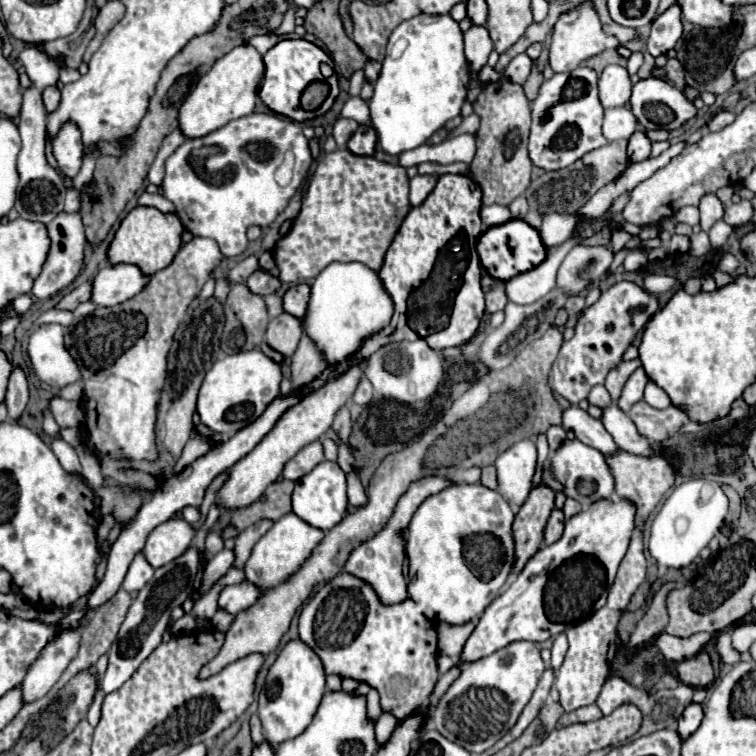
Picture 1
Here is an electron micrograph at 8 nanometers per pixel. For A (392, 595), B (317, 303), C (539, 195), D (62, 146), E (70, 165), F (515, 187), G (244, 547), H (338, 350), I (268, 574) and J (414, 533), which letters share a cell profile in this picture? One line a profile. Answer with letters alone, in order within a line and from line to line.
A
B H
C
D E
F
G
I
J

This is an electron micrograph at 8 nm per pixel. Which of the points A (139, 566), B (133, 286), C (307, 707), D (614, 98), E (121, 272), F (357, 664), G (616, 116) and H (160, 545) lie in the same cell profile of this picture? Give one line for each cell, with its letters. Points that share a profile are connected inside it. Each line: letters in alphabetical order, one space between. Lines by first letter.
A
B E
C
D
F
G
H

